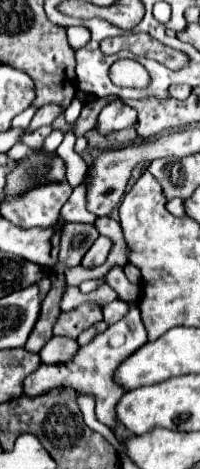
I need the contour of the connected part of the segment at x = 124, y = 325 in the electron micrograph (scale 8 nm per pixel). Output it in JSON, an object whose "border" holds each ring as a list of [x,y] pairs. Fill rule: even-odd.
{"border":[[[130,301],[128,303],[128,313],[114,325],[110,325],[104,333],[96,335],[88,345],[80,347],[78,349],[78,355],[74,355],[74,359],[70,359],[70,363],[56,363],[56,365],[40,365],[38,371],[34,371],[34,375],[30,375],[26,381],[24,381],[24,393],[28,397],[38,397],[44,395],[46,391],[50,389],[58,389],[58,387],[70,387],[74,389],[76,393],[82,393],[82,395],[94,395],[96,399],[96,417],[112,427],[116,423],[116,403],[118,399],[124,395],[124,391],[114,383],[114,377],[112,373],[116,371],[116,367],[128,357],[132,355],[132,351],[136,351],[138,347],[142,347],[148,339],[146,339],[146,329],[142,325],[142,319],[140,319],[140,311],[138,311],[138,305],[136,301]]]}

